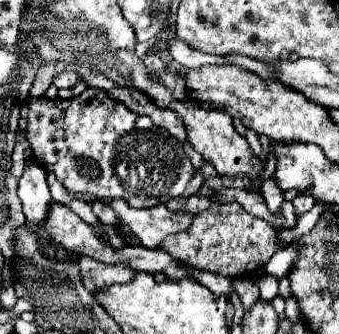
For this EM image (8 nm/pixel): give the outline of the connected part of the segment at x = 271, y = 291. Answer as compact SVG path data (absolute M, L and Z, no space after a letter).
M265 273L263 277L257 279L257 283L259 283L259 287L261 287L261 297L263 297L265 301L271 301L273 297L277 297L277 285L279 285L279 283L277 283L277 277Z

